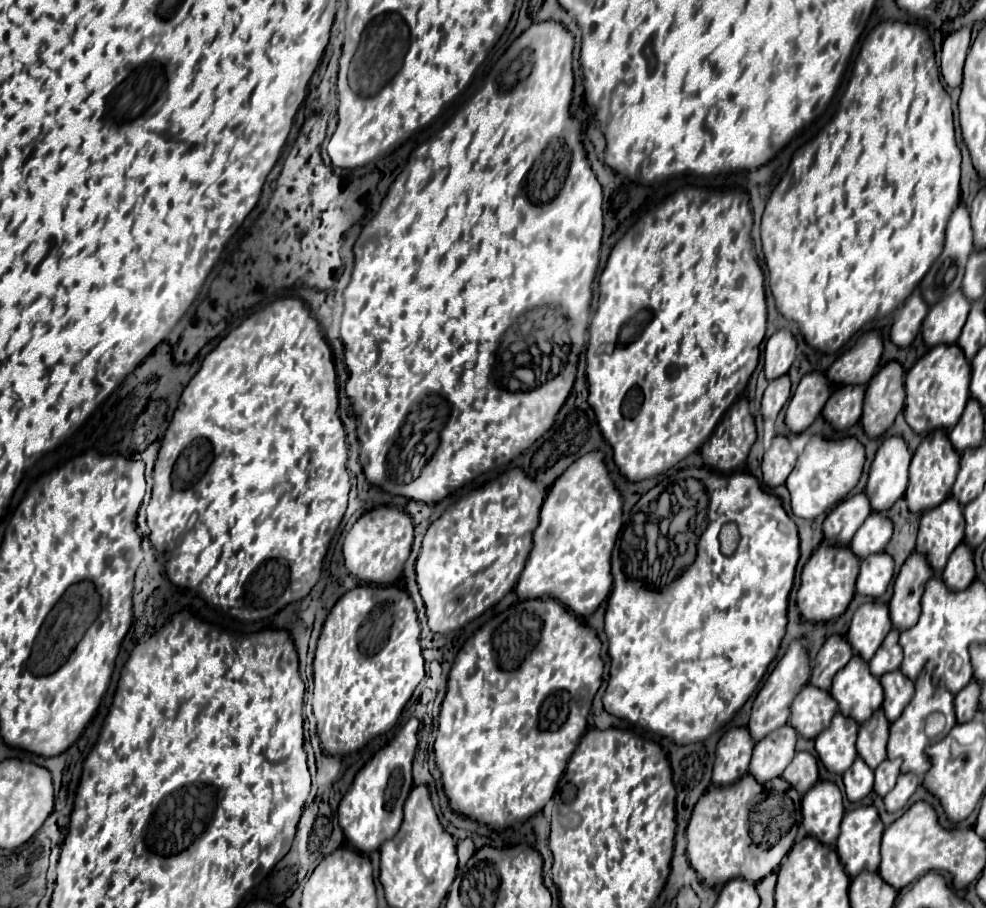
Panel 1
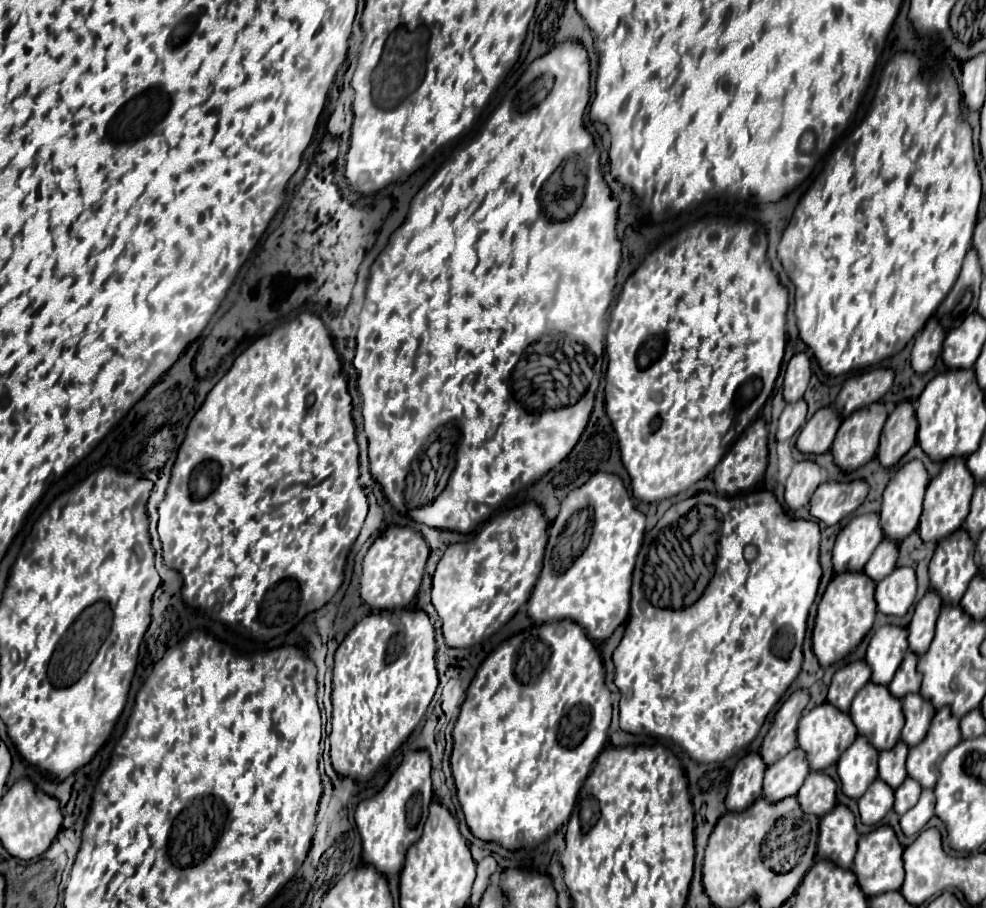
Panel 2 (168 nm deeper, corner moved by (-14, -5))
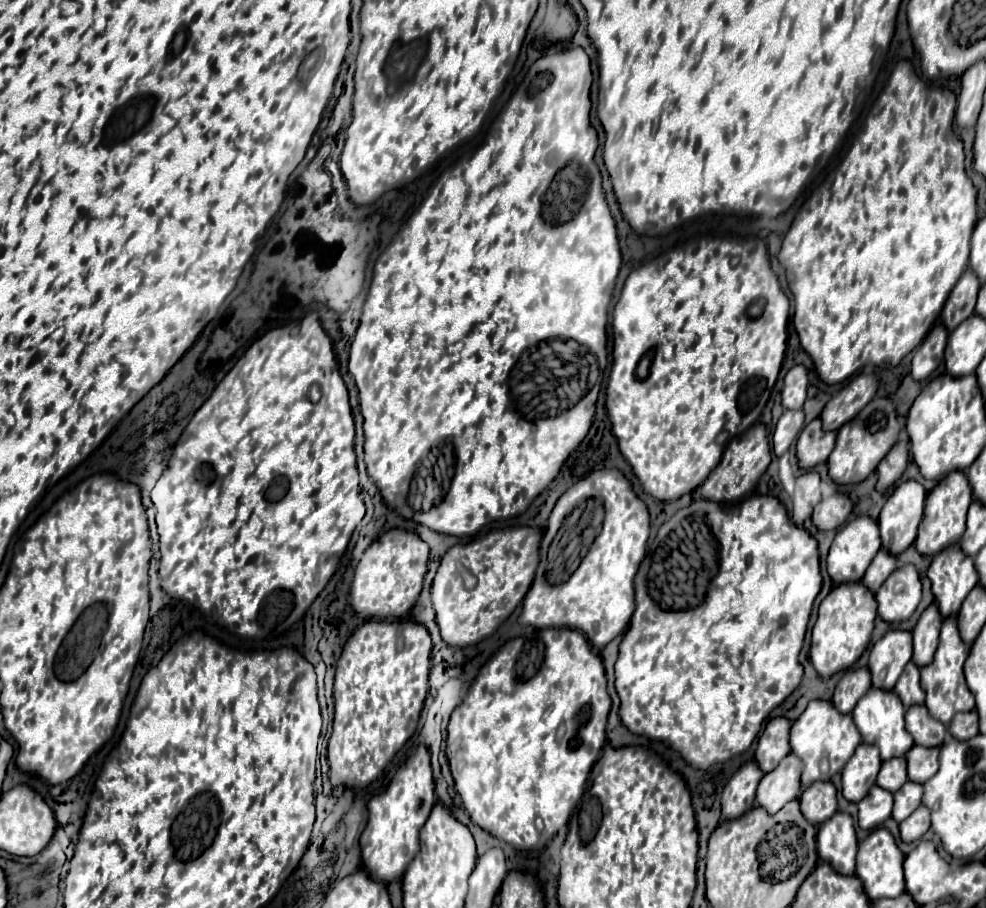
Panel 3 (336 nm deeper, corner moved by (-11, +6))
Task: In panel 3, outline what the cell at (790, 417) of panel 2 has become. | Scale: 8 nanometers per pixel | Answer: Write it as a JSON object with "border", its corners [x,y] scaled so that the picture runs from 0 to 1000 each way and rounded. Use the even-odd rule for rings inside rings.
{"border":[[[794,454],[794,458],[788,465],[786,478],[784,478],[784,489],[786,489],[786,500],[794,502],[808,485],[810,476],[814,474],[814,454]]]}

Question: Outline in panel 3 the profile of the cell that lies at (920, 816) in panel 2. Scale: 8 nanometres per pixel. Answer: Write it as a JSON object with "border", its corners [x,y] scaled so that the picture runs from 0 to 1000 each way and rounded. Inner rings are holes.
{"border":[[[938,888],[930,890],[930,894],[926,894],[926,899],[922,899],[920,903],[916,903],[912,907],[912,914],[914,914],[914,925],[924,930],[924,927],[930,927],[936,923],[936,919],[942,914],[944,910],[944,903],[942,903],[942,892]]]}

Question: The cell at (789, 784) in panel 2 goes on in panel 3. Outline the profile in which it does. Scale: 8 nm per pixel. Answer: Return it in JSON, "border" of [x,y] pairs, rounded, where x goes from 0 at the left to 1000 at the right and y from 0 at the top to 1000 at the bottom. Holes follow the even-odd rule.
{"border":[[[798,830],[792,841],[776,852],[768,866],[766,888],[778,892],[778,896],[788,896],[798,883],[810,879],[812,874],[812,839],[808,833]]]}

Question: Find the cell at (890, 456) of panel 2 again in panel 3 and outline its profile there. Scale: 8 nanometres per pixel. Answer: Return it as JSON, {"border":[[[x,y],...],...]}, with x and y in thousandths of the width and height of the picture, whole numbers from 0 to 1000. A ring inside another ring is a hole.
{"border":[[[910,487],[910,493],[906,493],[906,498],[902,498],[902,502],[898,502],[898,507],[894,507],[891,515],[889,515],[889,540],[891,542],[902,542],[908,531],[916,524],[918,515],[922,511],[922,489],[920,487]]]}

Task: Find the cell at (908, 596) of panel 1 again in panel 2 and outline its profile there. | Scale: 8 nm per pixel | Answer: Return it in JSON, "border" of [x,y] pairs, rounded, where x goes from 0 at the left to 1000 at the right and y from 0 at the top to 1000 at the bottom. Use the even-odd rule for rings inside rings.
{"border":[[[941,649],[939,655],[931,662],[925,684],[921,688],[921,708],[929,721],[935,721],[941,715],[953,669],[955,669],[955,660],[947,649]]]}

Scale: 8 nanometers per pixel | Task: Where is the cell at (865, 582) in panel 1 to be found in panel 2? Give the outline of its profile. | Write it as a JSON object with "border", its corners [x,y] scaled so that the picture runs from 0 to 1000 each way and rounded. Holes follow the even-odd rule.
{"border":[[[909,624],[888,644],[890,673],[915,680],[929,660],[929,631],[925,624]]]}

